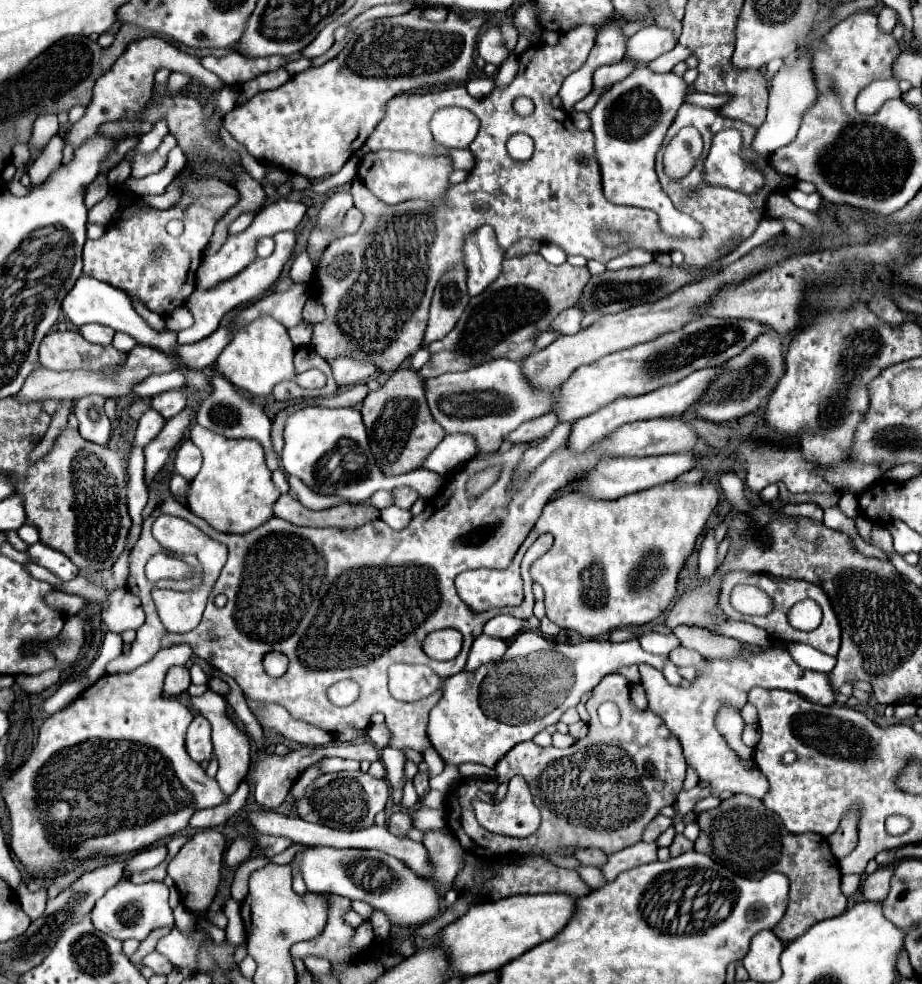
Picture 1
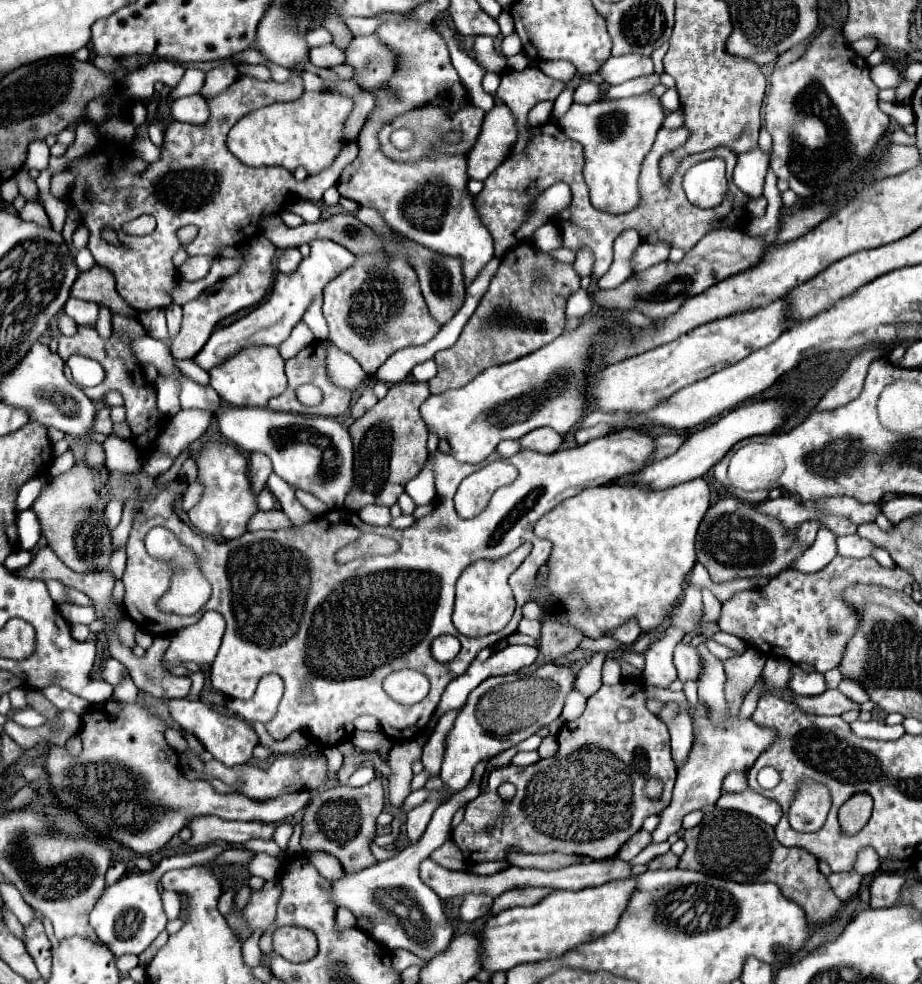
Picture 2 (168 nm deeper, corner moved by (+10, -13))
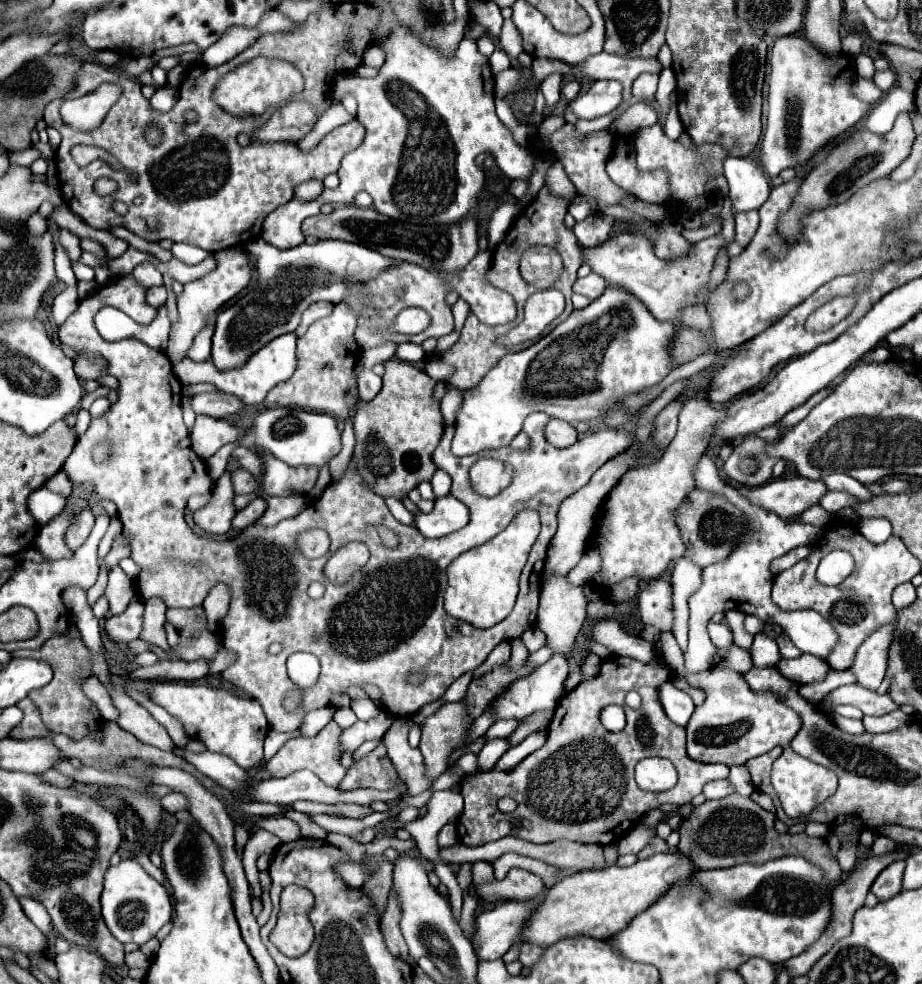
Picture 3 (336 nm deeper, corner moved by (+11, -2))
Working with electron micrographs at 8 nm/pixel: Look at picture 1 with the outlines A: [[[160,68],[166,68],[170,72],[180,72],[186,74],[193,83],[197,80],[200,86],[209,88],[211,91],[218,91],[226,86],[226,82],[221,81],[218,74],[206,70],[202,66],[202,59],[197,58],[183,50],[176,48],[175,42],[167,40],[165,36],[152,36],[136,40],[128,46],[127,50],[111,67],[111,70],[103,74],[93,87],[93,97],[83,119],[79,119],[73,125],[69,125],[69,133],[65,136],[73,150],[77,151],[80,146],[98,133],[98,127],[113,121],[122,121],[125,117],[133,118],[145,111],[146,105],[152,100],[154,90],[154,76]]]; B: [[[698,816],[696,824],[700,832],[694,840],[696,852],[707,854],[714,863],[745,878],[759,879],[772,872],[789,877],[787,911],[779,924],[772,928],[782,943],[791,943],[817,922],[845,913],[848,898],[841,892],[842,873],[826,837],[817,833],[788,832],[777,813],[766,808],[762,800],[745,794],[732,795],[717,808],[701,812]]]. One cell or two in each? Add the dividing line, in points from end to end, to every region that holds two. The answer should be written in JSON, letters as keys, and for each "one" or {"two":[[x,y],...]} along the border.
{"A":"one","B":"one"}

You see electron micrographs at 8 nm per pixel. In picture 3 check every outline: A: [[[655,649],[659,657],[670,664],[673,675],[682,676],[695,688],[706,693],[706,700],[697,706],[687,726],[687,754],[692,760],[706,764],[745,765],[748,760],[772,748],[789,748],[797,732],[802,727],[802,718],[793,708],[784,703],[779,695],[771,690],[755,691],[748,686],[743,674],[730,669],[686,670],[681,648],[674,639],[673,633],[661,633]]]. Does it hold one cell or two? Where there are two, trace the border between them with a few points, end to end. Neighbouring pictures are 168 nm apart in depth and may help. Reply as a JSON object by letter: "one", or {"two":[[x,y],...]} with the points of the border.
{"A":"one"}

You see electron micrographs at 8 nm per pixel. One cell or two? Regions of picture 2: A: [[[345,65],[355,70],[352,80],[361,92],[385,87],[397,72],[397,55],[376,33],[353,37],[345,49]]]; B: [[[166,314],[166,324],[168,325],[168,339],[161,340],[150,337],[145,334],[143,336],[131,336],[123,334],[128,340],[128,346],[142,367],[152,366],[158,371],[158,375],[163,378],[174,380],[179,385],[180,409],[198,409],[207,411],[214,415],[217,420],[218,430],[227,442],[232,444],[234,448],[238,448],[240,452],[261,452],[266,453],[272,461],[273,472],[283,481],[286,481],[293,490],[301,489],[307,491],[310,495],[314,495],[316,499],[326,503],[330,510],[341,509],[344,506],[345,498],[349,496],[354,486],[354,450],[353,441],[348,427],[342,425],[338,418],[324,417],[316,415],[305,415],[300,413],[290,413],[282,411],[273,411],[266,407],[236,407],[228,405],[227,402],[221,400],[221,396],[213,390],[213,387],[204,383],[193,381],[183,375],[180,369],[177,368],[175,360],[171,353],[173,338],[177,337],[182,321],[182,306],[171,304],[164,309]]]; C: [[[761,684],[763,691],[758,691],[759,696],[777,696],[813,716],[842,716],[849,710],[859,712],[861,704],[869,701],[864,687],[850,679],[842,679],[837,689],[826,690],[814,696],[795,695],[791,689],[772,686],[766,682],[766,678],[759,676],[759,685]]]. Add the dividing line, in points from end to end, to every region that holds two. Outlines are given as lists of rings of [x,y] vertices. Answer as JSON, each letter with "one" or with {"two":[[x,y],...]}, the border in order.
{"A":"one","B":"one","C":{"two":[[837,690],[840,690],[860,705]]}}

